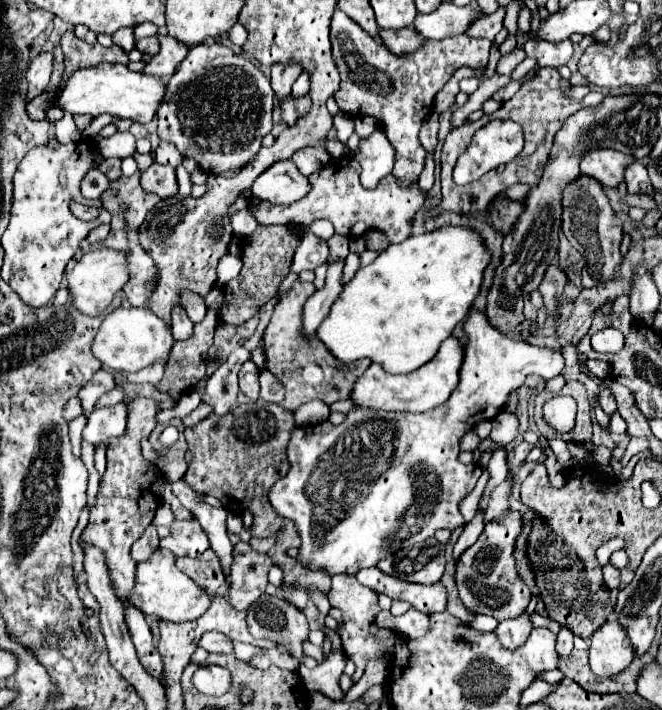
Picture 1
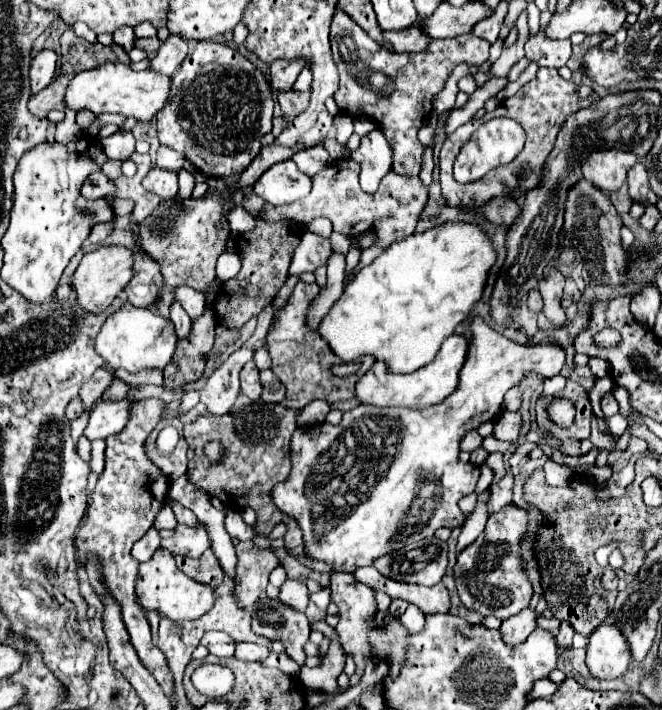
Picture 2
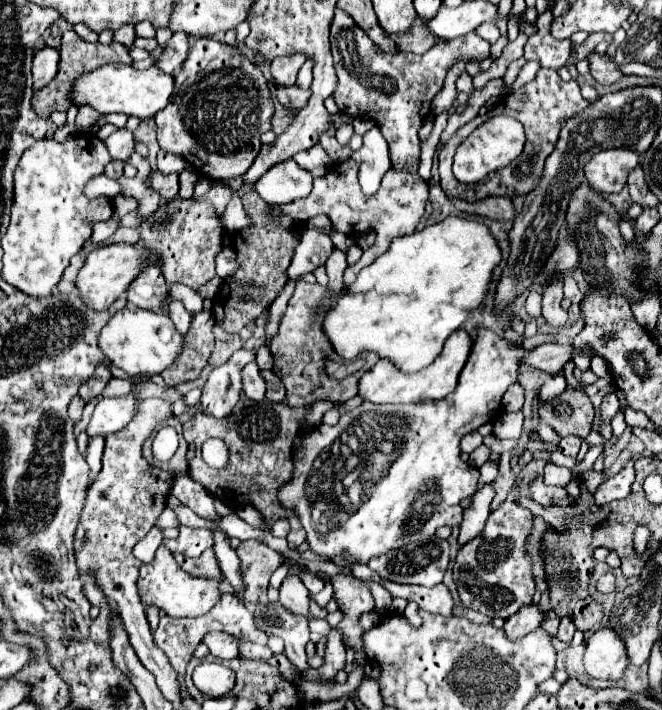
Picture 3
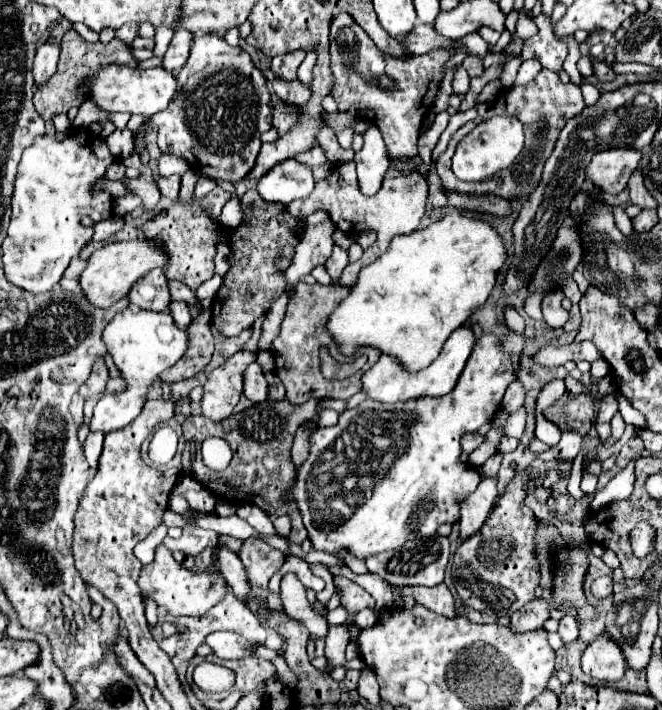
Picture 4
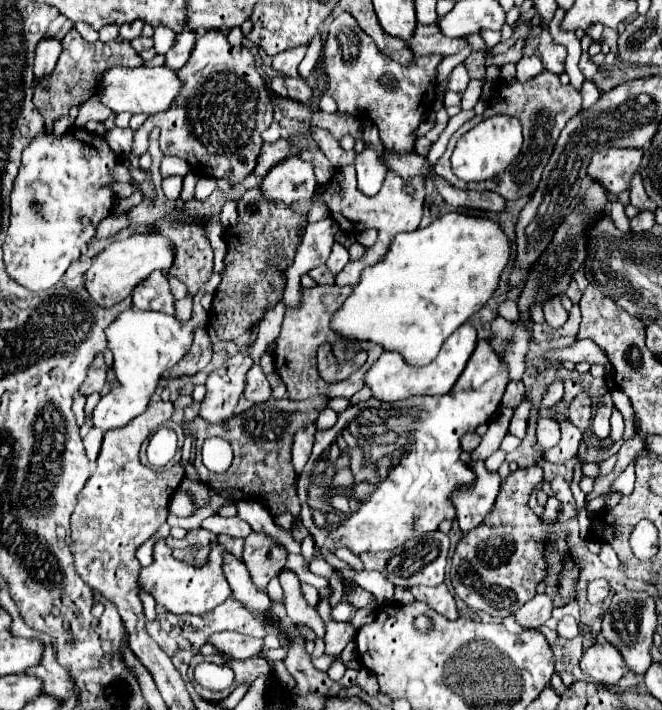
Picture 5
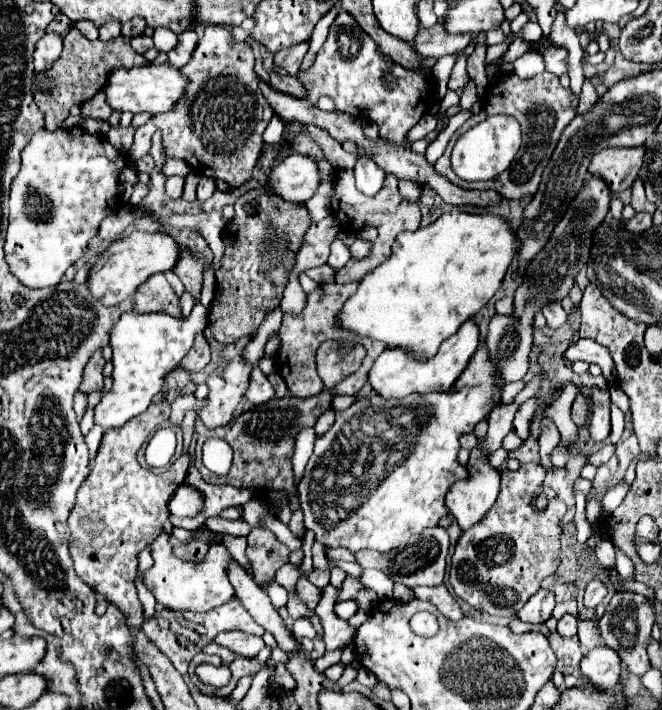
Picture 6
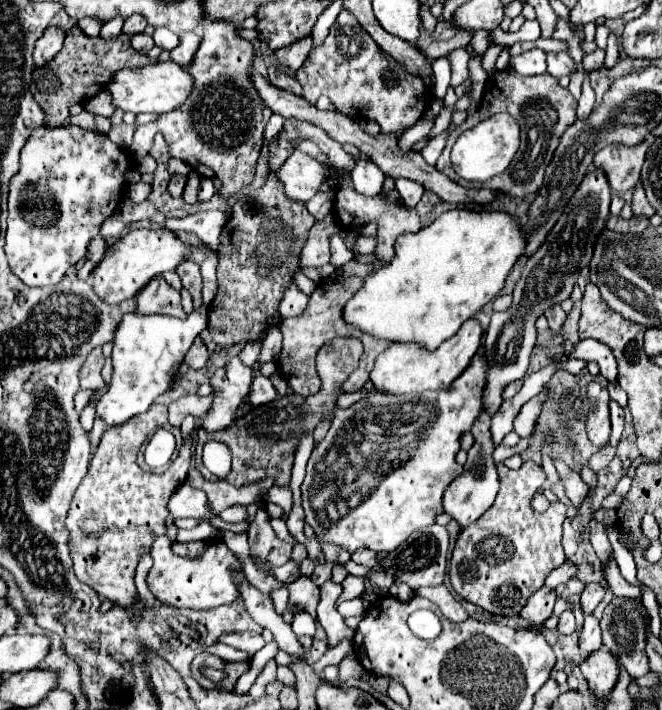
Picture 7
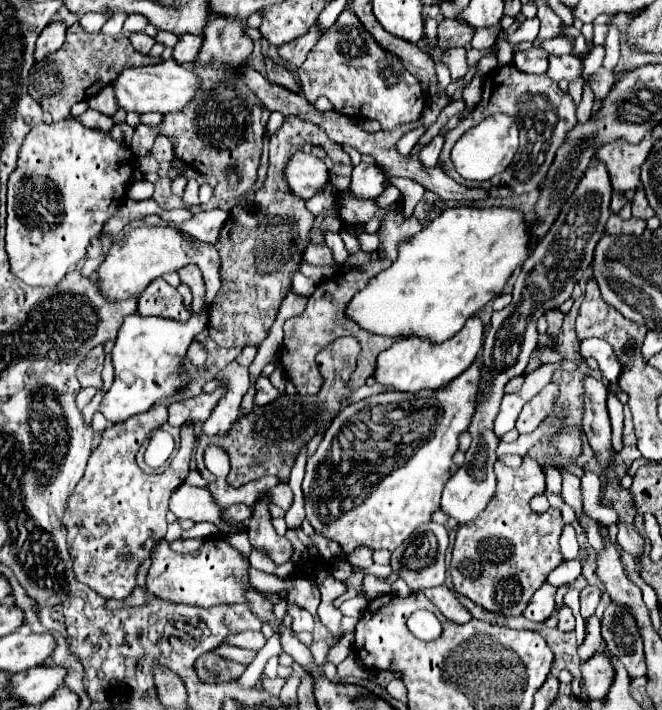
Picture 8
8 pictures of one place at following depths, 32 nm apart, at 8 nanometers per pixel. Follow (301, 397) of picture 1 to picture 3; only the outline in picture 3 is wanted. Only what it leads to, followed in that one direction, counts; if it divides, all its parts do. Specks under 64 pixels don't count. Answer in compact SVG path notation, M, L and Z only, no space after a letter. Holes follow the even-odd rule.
M298 280L296 290L294 290L290 302L288 302L288 308L286 308L282 320L280 320L278 334L268 344L270 354L274 358L272 372L284 382L284 386L286 386L284 404L288 404L292 408L308 406L314 400L346 402L348 398L356 396L356 382L360 380L360 376L370 366L374 366L374 362L378 360L378 356L372 356L372 352L366 352L364 354L366 364L354 376L348 376L348 378L342 378L342 380L334 380L334 378L326 376L324 362L326 362L326 358L331 359L331 353L328 352L332 350L332 346L328 344L328 338L324 336L324 332L320 332L320 324L324 320L324 314L316 314L316 308L322 304L324 296L326 296L324 286Z

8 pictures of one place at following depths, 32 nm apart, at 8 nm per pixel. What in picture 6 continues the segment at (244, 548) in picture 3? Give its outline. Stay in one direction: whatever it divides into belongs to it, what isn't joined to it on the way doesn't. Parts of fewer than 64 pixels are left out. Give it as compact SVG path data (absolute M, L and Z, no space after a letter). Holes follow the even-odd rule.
M254 528L246 540L246 558L250 562L256 584L272 580L276 570L288 562L290 550L282 542L278 542L270 530L262 528Z

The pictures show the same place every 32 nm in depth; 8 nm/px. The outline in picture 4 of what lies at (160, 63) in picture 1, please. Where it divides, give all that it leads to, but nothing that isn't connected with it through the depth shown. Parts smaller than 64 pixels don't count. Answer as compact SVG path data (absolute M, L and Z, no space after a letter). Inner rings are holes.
M180 30L180 32L176 32L174 34L174 38L172 38L172 42L170 42L170 46L168 46L168 50L166 50L166 54L162 56L162 68L164 70L168 70L168 72L178 72L182 66L184 66L184 62L188 60L188 54L190 54L190 40L192 40L194 36L190 34L190 32L184 32L184 30Z

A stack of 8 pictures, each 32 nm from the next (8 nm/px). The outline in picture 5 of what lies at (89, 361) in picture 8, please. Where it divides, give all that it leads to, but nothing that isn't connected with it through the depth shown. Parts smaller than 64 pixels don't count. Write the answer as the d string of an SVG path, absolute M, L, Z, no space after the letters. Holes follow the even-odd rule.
M96 356L96 360L92 362L92 368L88 370L88 378L80 386L80 394L90 396L94 392L102 392L104 384L106 384L106 364L102 356Z

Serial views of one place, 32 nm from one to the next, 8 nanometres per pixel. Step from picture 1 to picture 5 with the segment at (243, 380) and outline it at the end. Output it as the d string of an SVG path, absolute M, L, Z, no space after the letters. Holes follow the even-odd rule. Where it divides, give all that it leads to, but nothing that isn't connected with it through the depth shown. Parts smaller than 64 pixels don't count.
M254 362L252 368L246 374L244 396L248 400L252 400L254 404L260 404L260 402L264 402L264 400L270 398L270 384L268 384L268 380L266 380L266 376L264 376L264 372L262 372L262 368L260 368L258 362Z

